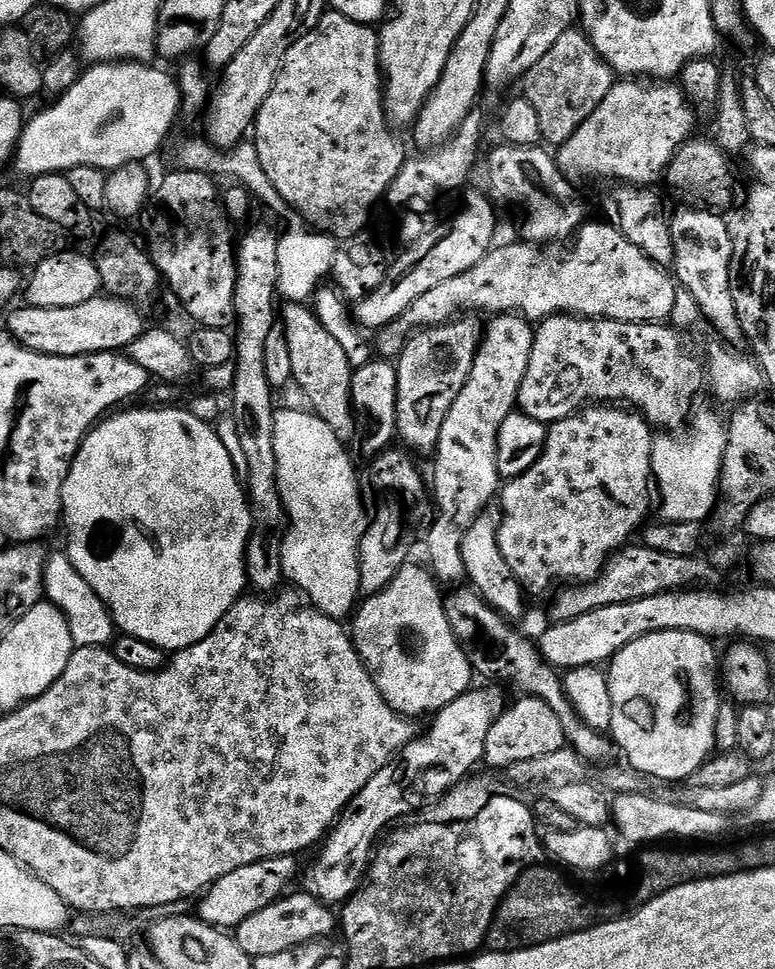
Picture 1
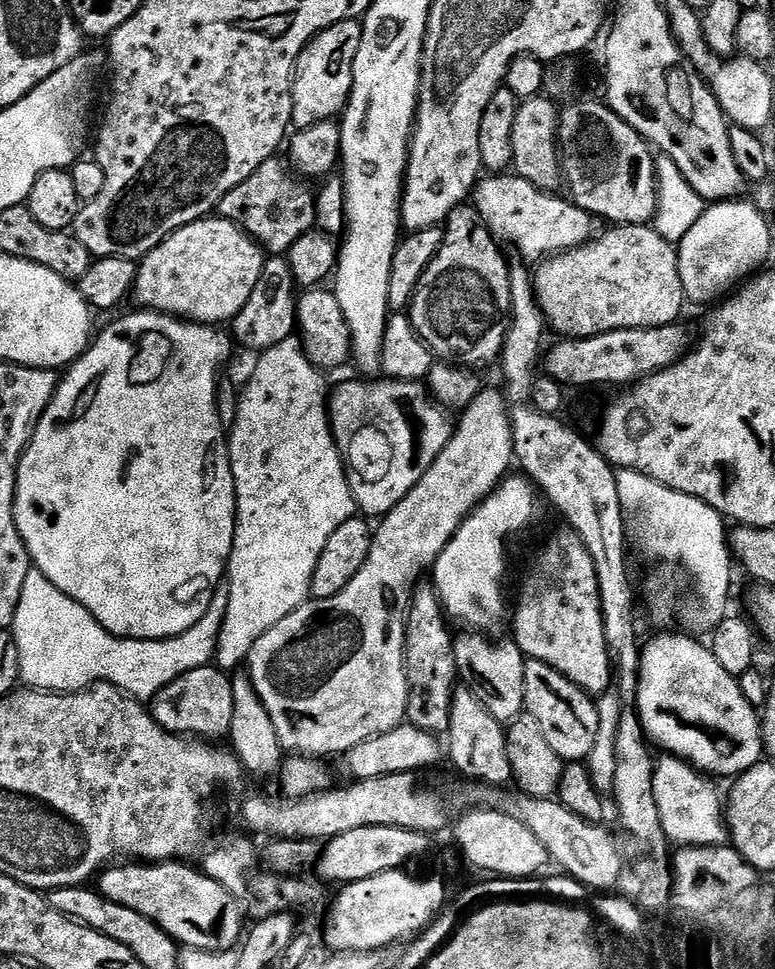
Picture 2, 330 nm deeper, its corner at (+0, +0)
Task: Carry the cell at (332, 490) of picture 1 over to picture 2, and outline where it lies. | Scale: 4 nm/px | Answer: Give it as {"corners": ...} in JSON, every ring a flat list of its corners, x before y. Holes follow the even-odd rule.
{"corners":[[295,335,278,342,278,346,270,346,265,352,259,353,257,360,260,361,253,366,252,377,249,378,248,385,239,393,237,418,227,437,228,457,232,463,234,486,236,487,236,529,232,543,232,557,228,559,226,565,226,583,230,590,230,598,226,618,222,622,222,630,218,634,214,664,215,667,229,674,235,673,239,669,236,667,239,664,241,667,247,661,254,642,258,642,258,638,262,638,262,634,266,634,266,630,270,630,270,626,278,626,278,622,282,622,282,618,286,618,286,614,290,614,309,599,314,570,318,566,318,558,322,558,322,550,326,550,326,542,330,542,330,534,334,534,334,530,338,530,338,526,342,526,342,522,346,522,358,512,348,485,348,473,344,470,344,461,340,459,336,440,332,437,332,423,328,421,330,384,324,381,325,373,312,364,310,358,304,353,301,341]]}

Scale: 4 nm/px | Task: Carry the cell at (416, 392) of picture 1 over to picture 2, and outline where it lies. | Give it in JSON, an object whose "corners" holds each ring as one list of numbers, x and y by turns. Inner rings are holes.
{"corners":[[465,202,449,214,444,244,422,274,410,305,414,330,433,357,469,370,480,370,483,364,501,359,512,311,510,264,504,261,491,230,479,224,475,210]]}

